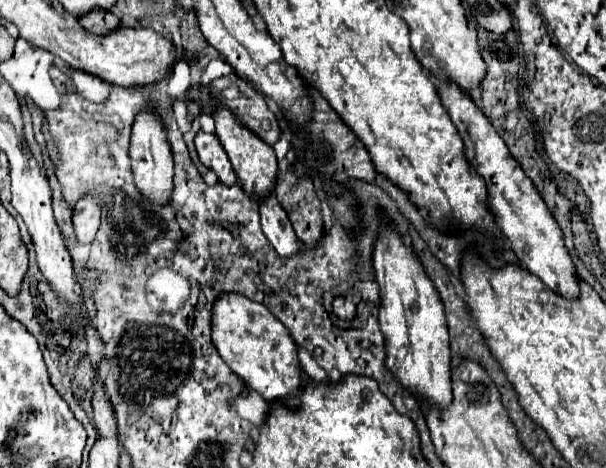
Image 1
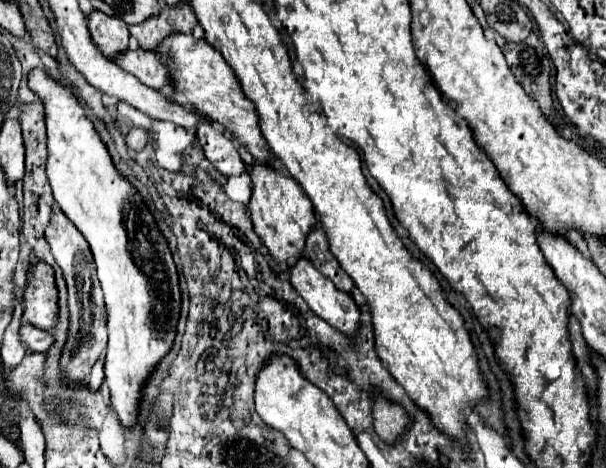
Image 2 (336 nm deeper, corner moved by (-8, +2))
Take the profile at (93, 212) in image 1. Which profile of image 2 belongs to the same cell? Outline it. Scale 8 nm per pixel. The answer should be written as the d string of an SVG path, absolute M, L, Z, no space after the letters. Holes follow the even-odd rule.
M131 128L129 134L125 136L125 144L127 144L129 150L141 152L145 148L145 144L147 144L147 132L145 132L145 128Z

